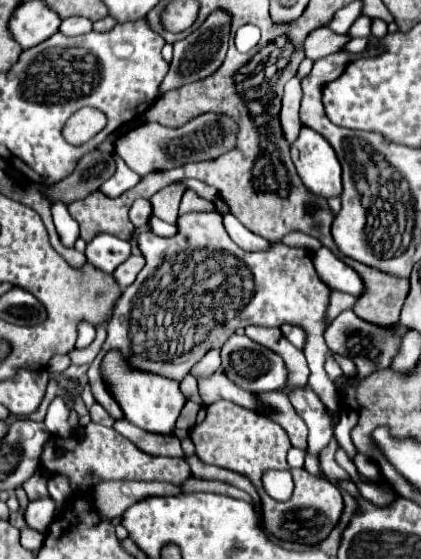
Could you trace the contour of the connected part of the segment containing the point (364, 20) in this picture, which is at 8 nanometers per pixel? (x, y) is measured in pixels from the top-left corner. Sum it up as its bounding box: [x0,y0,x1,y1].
[348,16,370,38]

